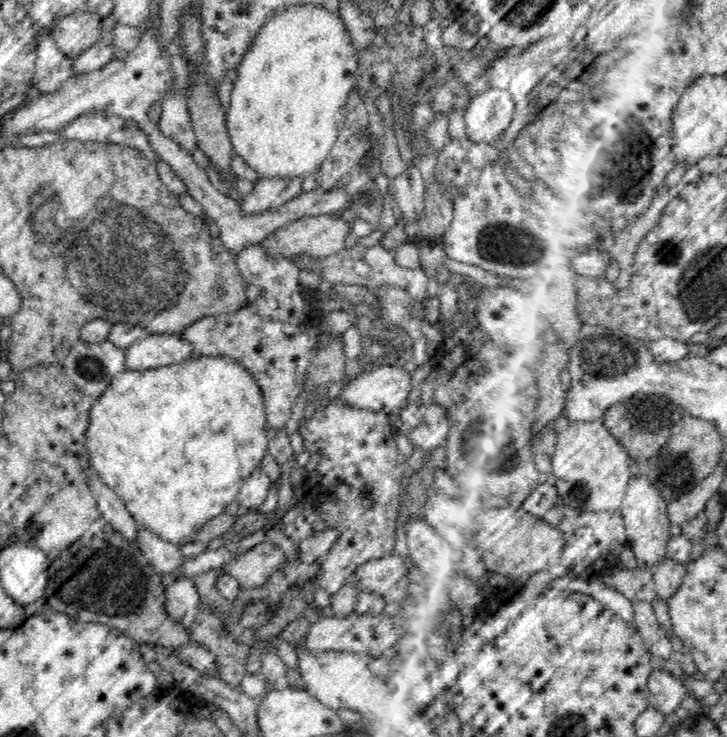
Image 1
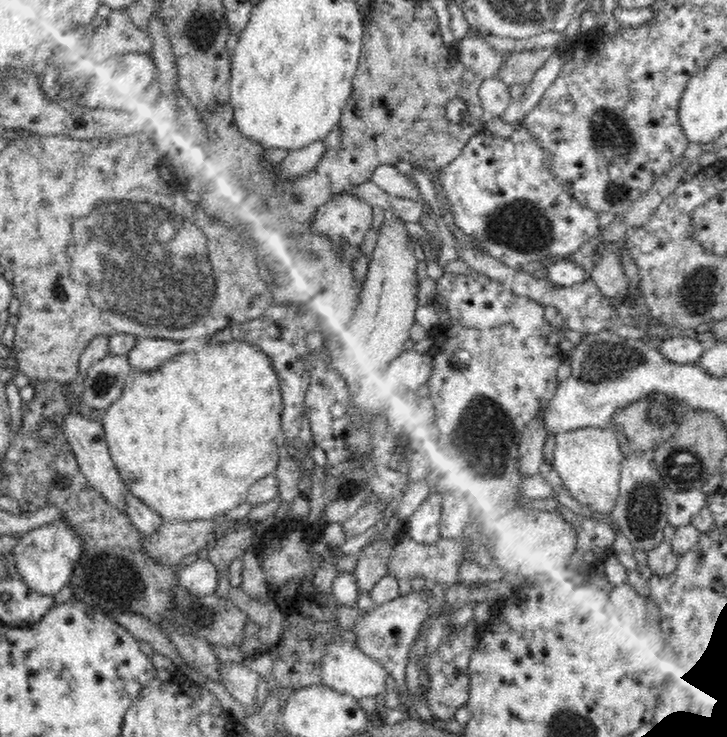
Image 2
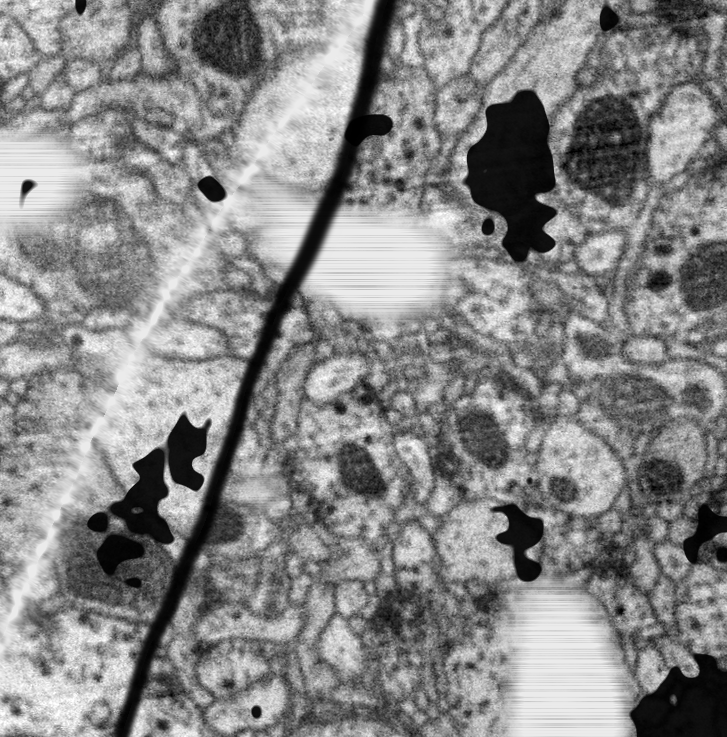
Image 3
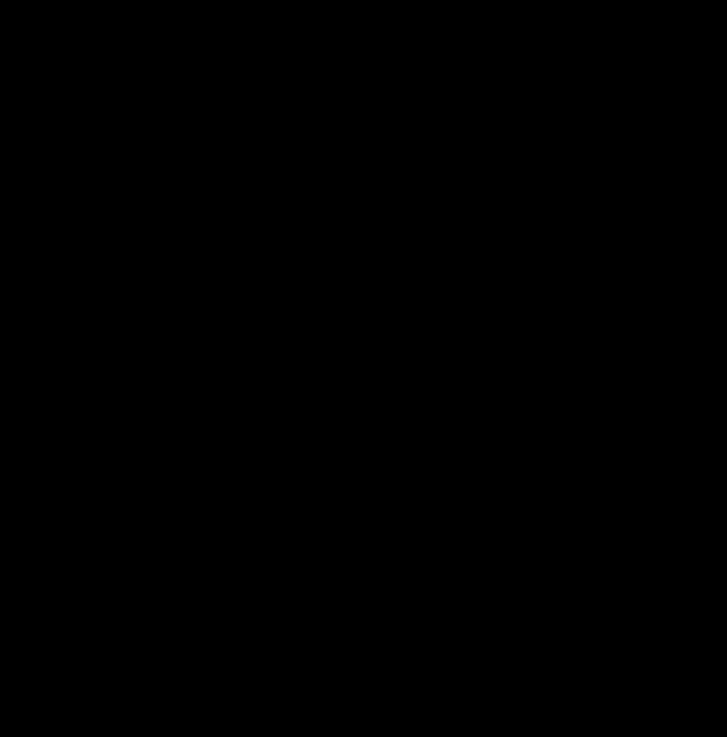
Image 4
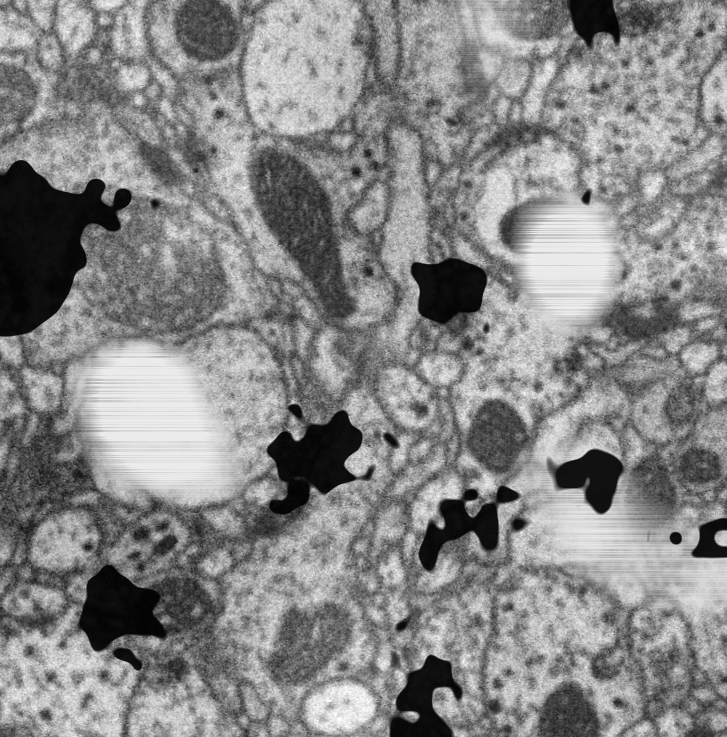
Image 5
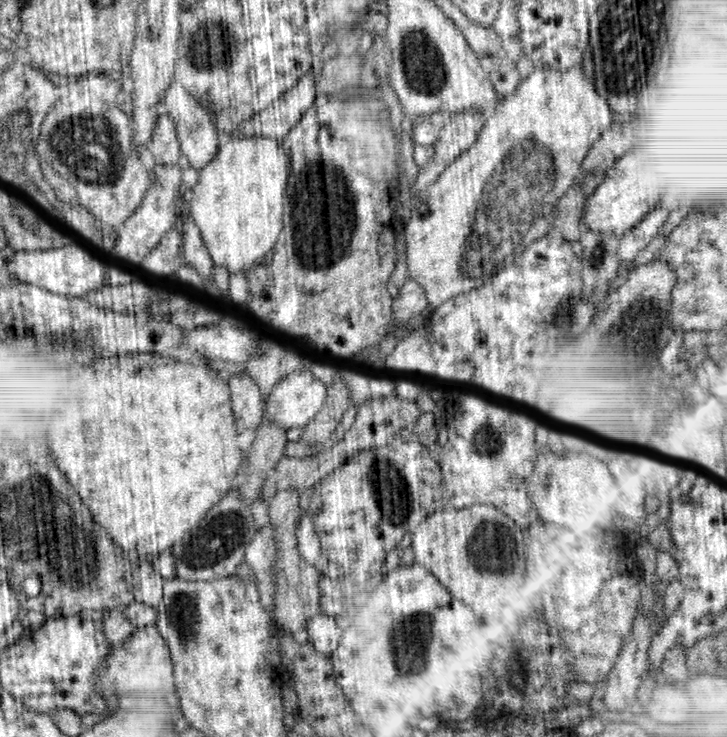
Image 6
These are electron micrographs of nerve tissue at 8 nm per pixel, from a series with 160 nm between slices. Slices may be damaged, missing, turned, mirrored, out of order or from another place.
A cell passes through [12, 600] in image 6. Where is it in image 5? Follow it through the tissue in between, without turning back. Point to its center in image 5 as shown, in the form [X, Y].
[64, 540]

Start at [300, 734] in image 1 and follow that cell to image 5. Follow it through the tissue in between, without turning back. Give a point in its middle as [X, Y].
[340, 708]

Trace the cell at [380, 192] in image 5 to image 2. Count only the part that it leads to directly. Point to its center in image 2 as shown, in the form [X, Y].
[347, 219]

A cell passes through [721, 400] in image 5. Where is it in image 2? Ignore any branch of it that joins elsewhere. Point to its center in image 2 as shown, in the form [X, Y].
[722, 359]

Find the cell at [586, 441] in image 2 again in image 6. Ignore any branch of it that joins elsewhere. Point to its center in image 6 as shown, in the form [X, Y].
[575, 490]

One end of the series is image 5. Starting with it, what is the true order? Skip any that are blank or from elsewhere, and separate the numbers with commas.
5, 2, 1, 3, 6

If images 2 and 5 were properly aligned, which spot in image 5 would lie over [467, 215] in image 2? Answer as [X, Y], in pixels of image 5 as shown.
[472, 220]

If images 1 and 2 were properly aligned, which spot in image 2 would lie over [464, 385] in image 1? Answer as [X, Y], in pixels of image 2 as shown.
[461, 374]

